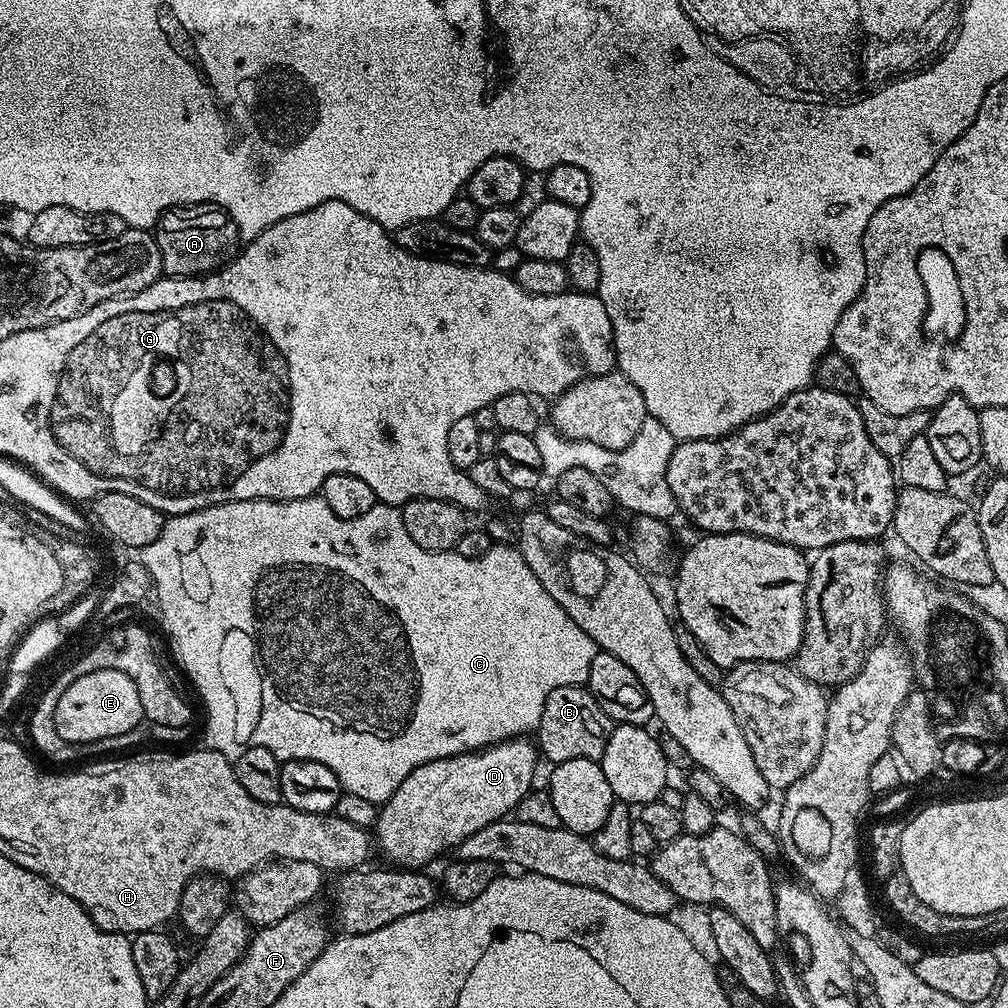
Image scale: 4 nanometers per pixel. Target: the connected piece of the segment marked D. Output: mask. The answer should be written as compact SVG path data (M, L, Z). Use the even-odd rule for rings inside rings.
M513 738L503 740L501 744L491 744L478 752L463 752L418 766L418 770L409 774L406 782L402 782L402 786L398 786L398 790L394 790L392 797L379 809L374 825L375 847L388 859L385 861L389 865L409 870L423 869L428 866L424 864L442 855L447 848L459 849L460 843L470 838L470 834L482 830L482 826L490 826L495 820L503 820L515 813L524 795L533 791L536 760L538 748L531 739Z

